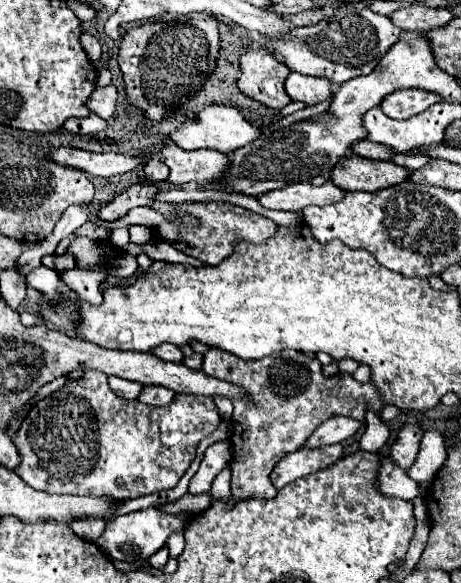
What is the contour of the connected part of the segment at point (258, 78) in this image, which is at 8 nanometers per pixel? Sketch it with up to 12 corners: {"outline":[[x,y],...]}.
{"outline":[[266,48],[240,56],[238,88],[248,98],[282,110],[290,104],[290,74]]}

